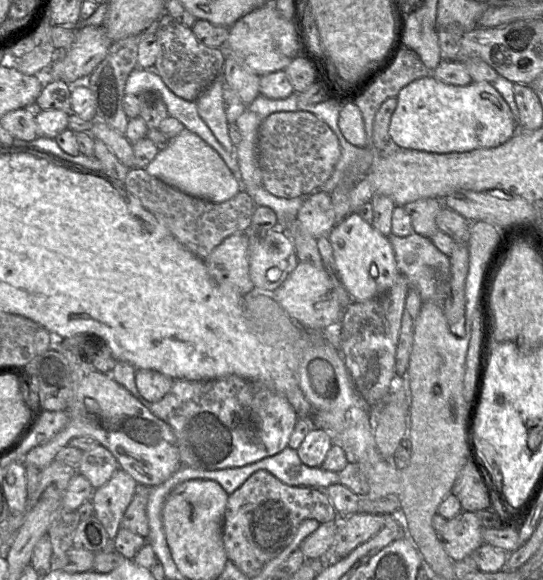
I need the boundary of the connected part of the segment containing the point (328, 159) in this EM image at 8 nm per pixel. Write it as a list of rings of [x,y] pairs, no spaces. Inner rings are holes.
[[[307,111],[273,113],[263,120],[258,130],[257,160],[262,184],[280,198],[308,196],[318,191],[331,176],[340,155],[336,134]]]

